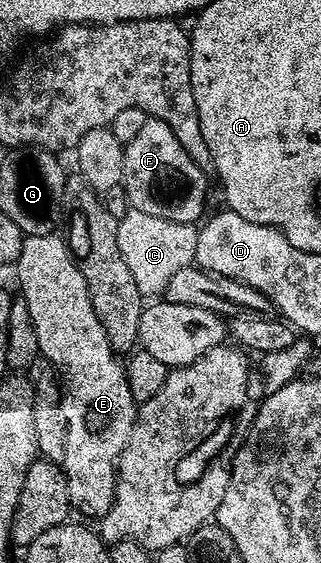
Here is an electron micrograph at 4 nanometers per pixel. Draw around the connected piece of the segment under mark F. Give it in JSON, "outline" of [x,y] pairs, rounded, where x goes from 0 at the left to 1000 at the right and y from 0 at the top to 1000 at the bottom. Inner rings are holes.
{"outline":[[[464,211],[445,217],[433,238],[408,245],[402,256],[386,258],[383,309],[377,311],[377,332],[389,337],[389,353],[402,369],[445,373],[445,380],[470,380],[483,387],[520,387],[520,394],[570,394],[573,398],[614,398],[642,382],[639,339],[651,327],[645,309],[607,295],[595,274],[558,259],[558,245],[505,213]]]}

